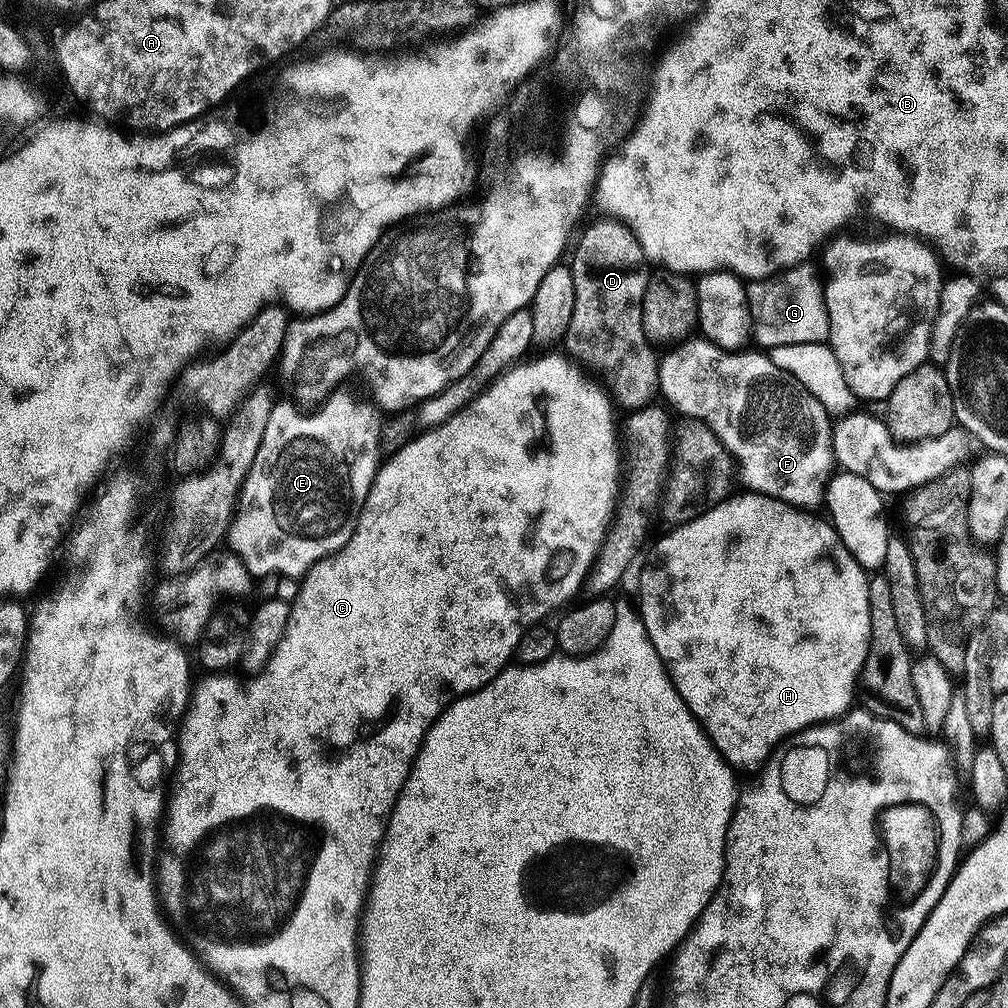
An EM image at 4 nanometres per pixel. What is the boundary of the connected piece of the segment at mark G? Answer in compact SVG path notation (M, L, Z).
M807 263L797 264L795 268L786 268L775 276L767 276L765 280L754 280L747 285L748 318L750 336L757 340L761 349L790 346L791 344L823 344L828 338L828 315L824 306L824 289L822 280L808 269Z

